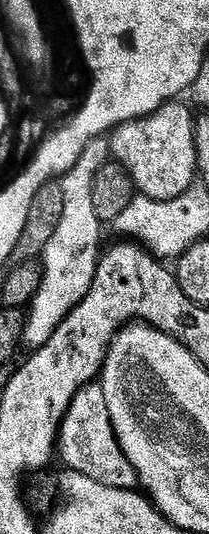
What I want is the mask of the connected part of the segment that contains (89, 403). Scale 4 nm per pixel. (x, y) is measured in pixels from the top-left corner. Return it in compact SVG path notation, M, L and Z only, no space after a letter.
M103 385L82 386L72 397L68 403L68 411L60 419L58 427L58 454L59 450L60 458L65 462L63 465L67 469L82 476L90 476L90 480L98 480L98 484L106 484L110 488L137 489L136 470L130 464L130 460L126 460L120 441L116 439Z

